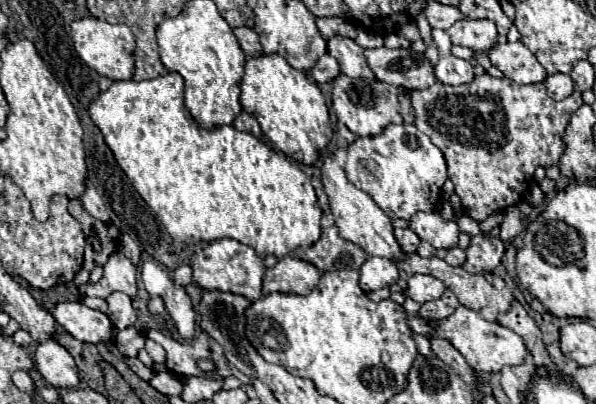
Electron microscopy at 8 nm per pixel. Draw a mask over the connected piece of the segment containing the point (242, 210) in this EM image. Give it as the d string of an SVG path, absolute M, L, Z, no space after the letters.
M83 17L71 23L71 37L77 55L99 75L113 79L113 85L89 103L89 117L101 129L105 143L113 151L119 167L125 171L135 191L167 227L173 239L197 243L229 237L253 247L259 257L275 255L279 259L297 247L311 247L319 239L323 213L311 179L287 157L281 157L275 149L251 133L241 133L233 125L223 125L213 131L199 127L185 109L185 87L179 73L167 73L163 77L139 83L133 81L135 37L127 25L111 25L95 17Z

